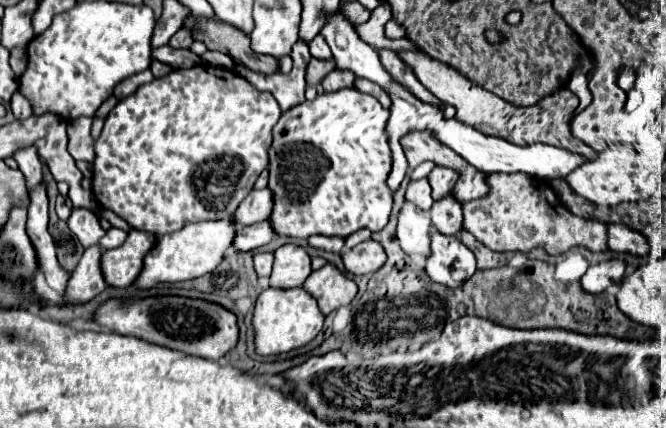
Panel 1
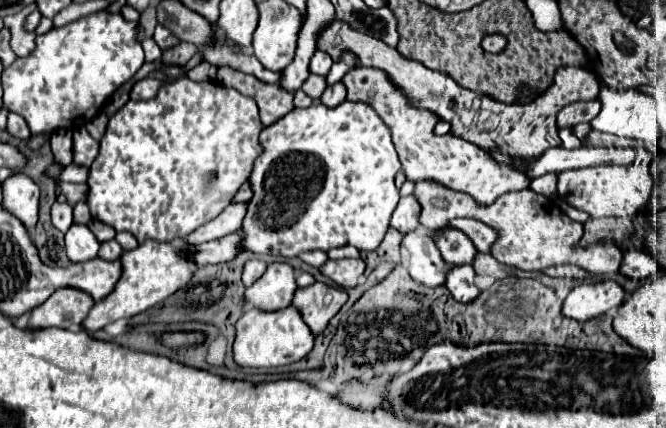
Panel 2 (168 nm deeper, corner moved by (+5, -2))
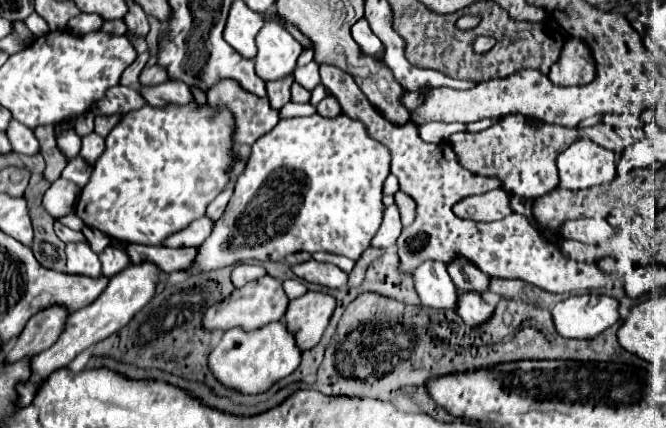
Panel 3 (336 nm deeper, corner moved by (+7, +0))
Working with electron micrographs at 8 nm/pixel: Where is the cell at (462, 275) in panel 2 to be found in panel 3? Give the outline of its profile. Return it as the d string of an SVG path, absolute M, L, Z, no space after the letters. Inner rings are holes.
M467 290L467 292L459 292L457 296L457 314L469 326L477 326L483 324L493 314L493 308L483 300L481 292Z

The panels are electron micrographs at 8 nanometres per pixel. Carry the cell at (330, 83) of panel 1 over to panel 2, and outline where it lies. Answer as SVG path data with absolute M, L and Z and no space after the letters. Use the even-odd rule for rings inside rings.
M337 82L335 86L327 86L327 90L321 96L321 102L329 108L339 106L339 102L343 102L343 100L345 100L345 88L341 82Z

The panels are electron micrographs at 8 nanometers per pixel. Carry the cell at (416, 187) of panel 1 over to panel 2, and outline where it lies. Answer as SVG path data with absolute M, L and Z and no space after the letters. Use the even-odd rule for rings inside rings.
M413 196L401 198L397 208L395 208L395 212L393 212L391 228L395 228L401 234L417 230L417 226L419 226L419 222L417 222L419 212L421 212L421 206L419 206L419 202Z

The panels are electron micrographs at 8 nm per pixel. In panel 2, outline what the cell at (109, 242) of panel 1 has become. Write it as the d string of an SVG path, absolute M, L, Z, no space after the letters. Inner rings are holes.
M109 240L109 242L103 242L103 244L101 244L99 258L107 260L107 262L113 262L113 260L119 260L121 254L123 254L123 248L119 246L117 240Z

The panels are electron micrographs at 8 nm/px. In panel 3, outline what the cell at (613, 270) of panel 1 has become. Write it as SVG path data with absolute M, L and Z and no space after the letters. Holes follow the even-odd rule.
M605 294L569 296L553 308L557 332L565 338L595 338L619 320L619 302Z

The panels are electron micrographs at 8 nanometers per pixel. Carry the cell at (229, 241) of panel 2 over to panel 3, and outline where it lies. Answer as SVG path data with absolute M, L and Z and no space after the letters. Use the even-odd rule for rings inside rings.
M129 244L127 246L131 262L155 262L163 272L173 270L189 270L199 254L197 248L167 248L167 246L143 246Z

